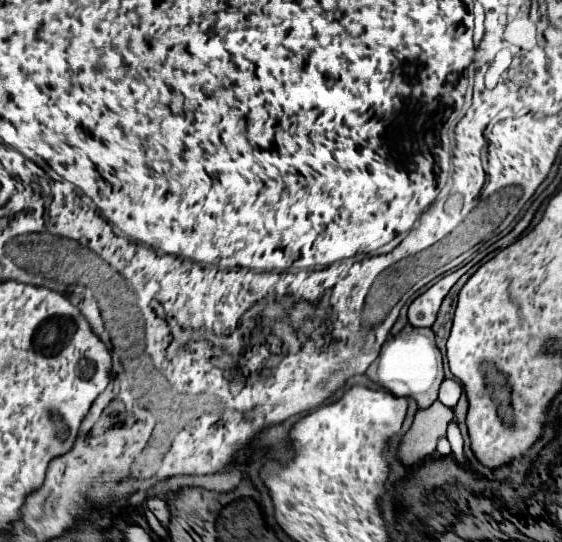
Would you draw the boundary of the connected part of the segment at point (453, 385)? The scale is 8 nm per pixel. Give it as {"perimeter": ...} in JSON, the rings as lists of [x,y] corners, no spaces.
{"perimeter":[[[445,378],[439,389],[438,400],[444,405],[454,408],[462,391],[463,389],[458,381]]]}

